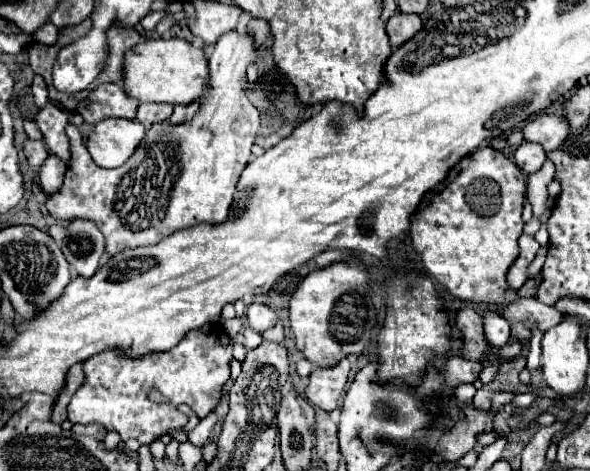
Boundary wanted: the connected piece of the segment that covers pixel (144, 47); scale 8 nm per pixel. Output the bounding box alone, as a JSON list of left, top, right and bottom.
[123,39,207,105]

